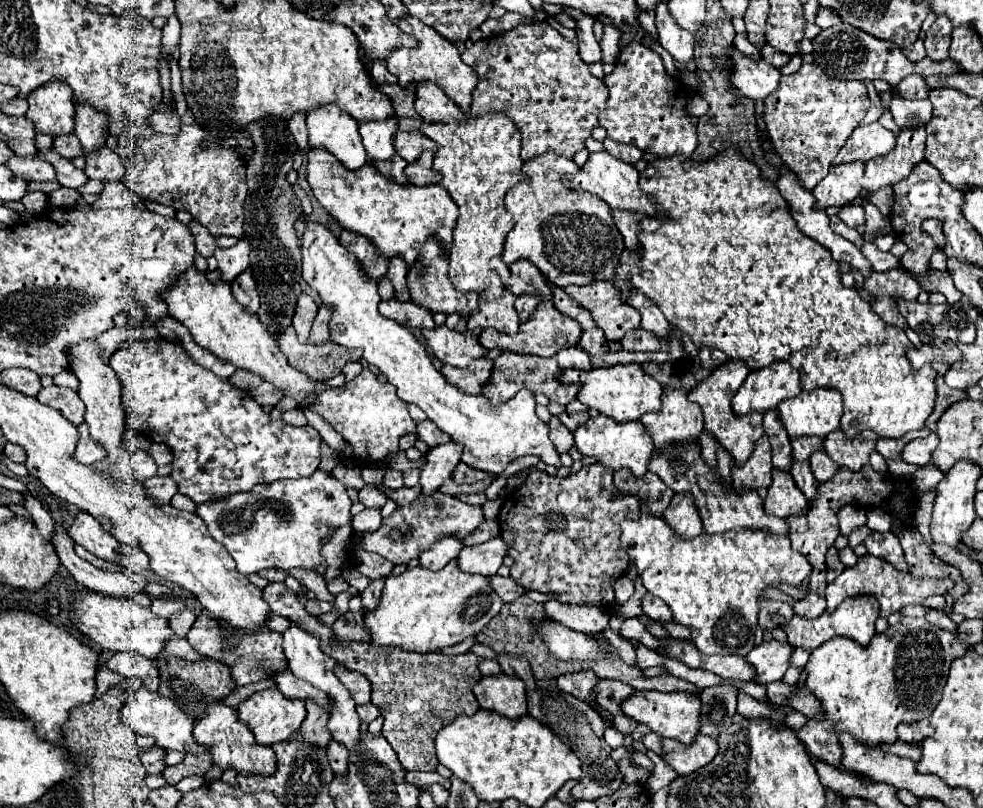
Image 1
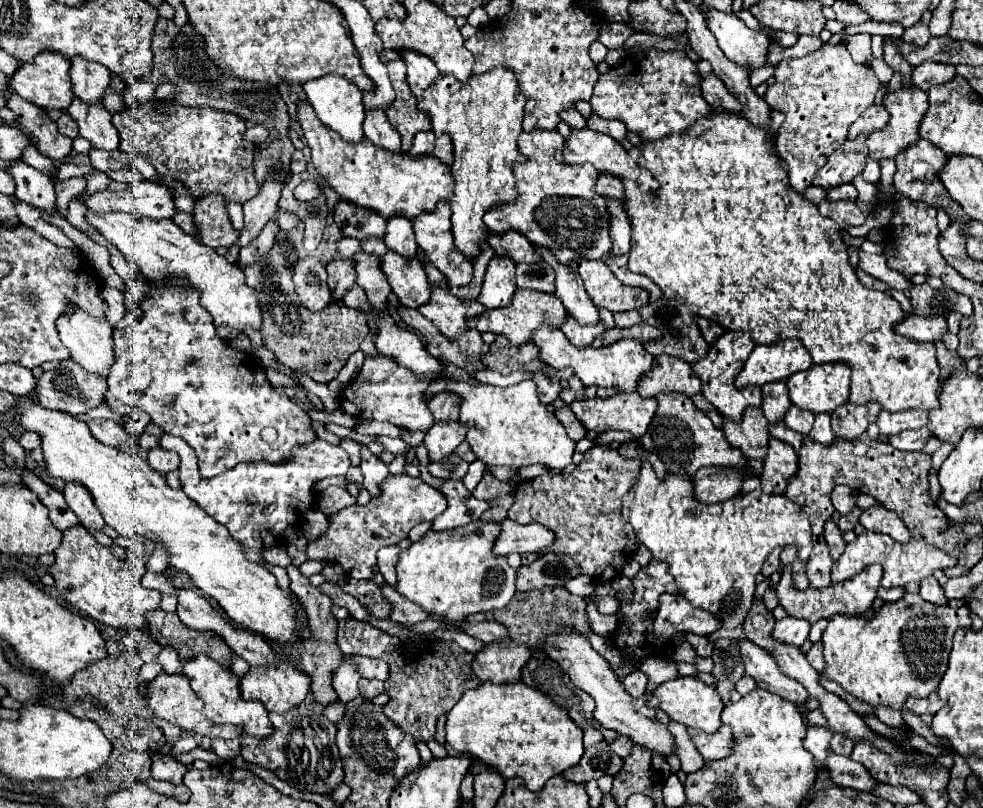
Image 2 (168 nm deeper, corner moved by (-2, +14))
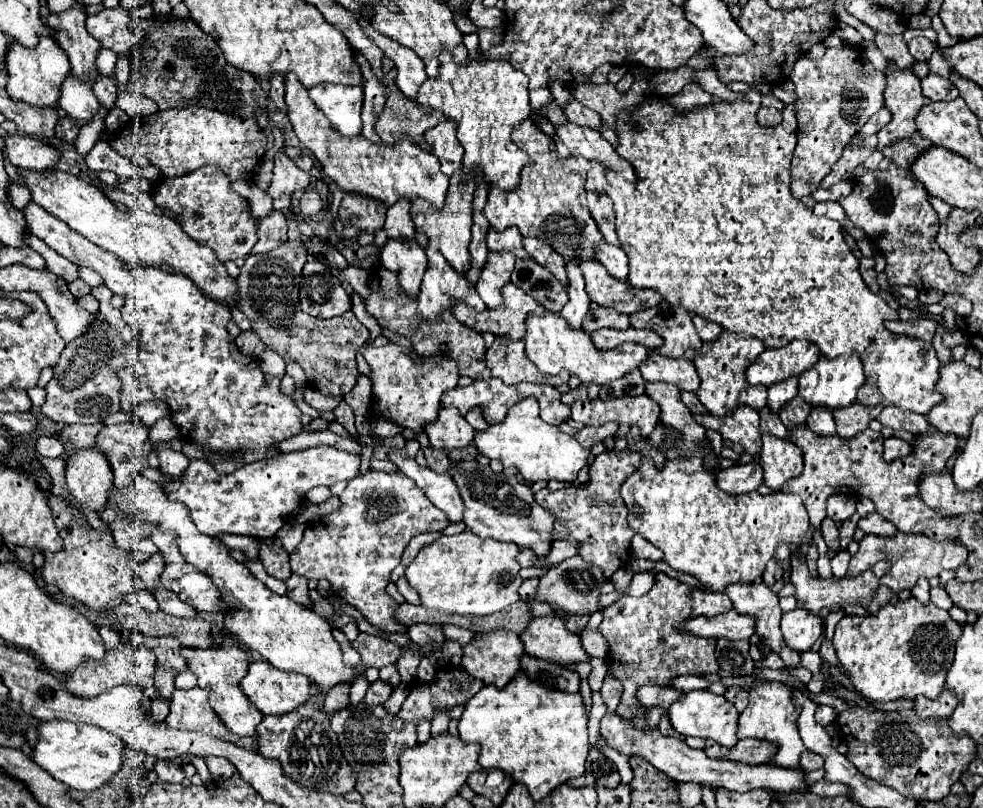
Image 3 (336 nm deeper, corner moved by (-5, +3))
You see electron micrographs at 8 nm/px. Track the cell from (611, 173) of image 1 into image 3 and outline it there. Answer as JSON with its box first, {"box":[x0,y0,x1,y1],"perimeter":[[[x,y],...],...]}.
{"box":[551,122,635,182],"perimeter":[[[567,122],[563,126],[555,126],[555,136],[551,136],[551,140],[555,142],[557,158],[585,156],[587,160],[599,160],[605,168],[611,168],[635,182],[631,164],[627,164],[627,160],[623,160],[597,130]]]}

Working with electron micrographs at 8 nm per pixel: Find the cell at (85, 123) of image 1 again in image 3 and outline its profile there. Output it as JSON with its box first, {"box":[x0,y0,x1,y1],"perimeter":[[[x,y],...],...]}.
{"box":[47,4,101,82],"perimeter":[[[77,4],[67,12],[51,14],[47,18],[47,24],[53,30],[57,30],[55,40],[67,52],[71,62],[71,72],[79,78],[89,78],[91,82],[97,82],[99,72],[95,56],[101,44],[85,30],[85,18],[87,14],[83,6]]]}

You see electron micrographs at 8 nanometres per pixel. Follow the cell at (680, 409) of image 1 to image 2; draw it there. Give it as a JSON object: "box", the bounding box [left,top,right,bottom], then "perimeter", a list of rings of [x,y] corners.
{"box":[640,355,700,397],"perimeter":[[[660,355],[654,361],[652,373],[640,381],[640,397],[658,397],[660,393],[684,393],[686,397],[694,397],[700,393],[700,379],[688,363],[668,355]]]}

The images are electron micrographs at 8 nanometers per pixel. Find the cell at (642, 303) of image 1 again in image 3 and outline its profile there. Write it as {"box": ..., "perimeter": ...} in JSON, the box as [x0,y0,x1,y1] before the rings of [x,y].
{"box":[595,240,627,280],"perimeter":[[[601,240],[595,248],[597,260],[611,272],[611,276],[615,276],[617,280],[627,280],[627,256],[619,246],[613,246],[605,240]]]}

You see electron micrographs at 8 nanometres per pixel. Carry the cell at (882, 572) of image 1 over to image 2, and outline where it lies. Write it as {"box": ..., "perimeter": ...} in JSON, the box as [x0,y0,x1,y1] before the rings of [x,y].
{"box":[832,531,956,589],"perimeter":[[[864,531],[862,535],[858,535],[858,539],[854,543],[848,543],[846,551],[840,555],[840,559],[834,561],[834,565],[832,565],[832,583],[834,585],[836,583],[844,583],[844,581],[852,579],[854,575],[858,575],[864,567],[868,567],[872,563],[880,563],[882,565],[881,586],[890,589],[890,587],[904,587],[906,583],[912,583],[912,581],[920,583],[922,579],[932,577],[936,569],[954,567],[956,559],[948,557],[944,551],[940,551],[940,549],[928,545],[926,541],[920,541],[920,539],[910,539],[908,545],[900,545],[888,535]]]}

